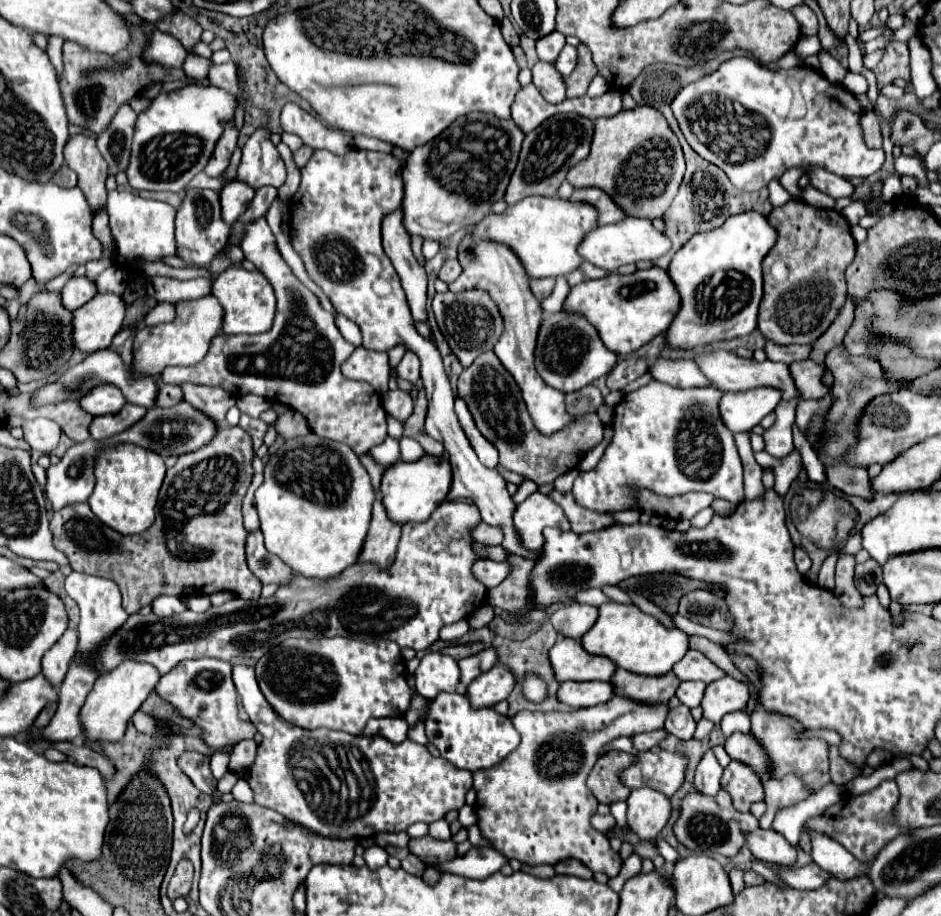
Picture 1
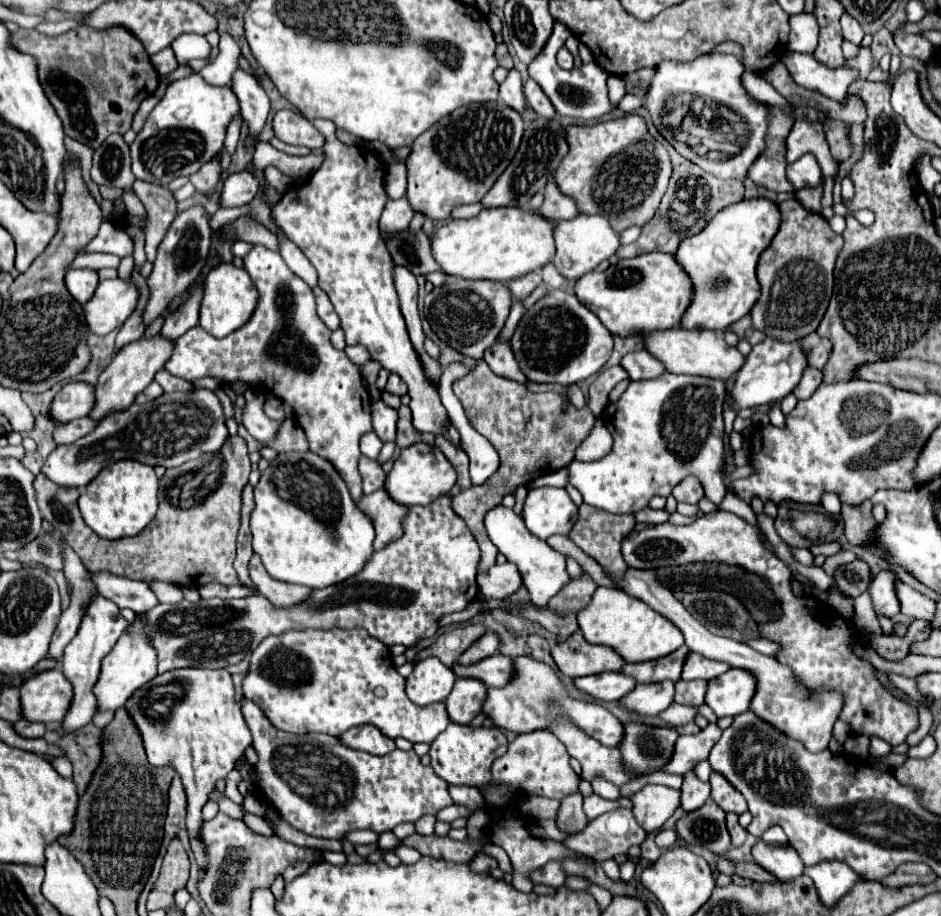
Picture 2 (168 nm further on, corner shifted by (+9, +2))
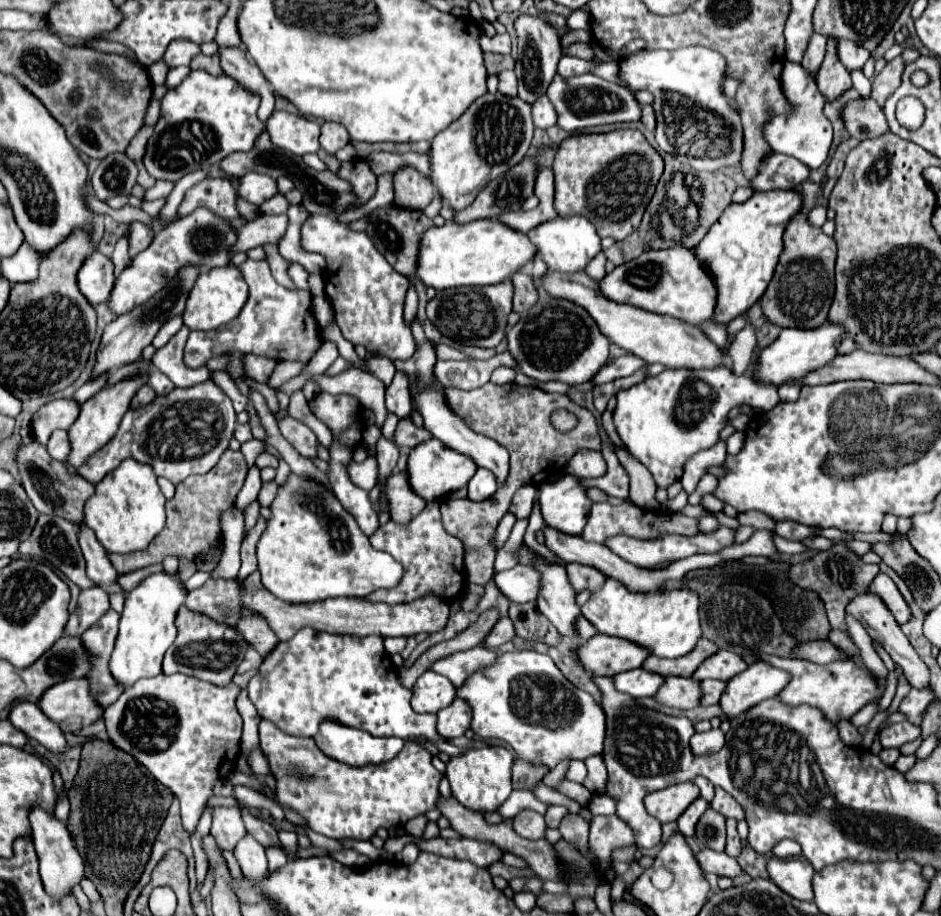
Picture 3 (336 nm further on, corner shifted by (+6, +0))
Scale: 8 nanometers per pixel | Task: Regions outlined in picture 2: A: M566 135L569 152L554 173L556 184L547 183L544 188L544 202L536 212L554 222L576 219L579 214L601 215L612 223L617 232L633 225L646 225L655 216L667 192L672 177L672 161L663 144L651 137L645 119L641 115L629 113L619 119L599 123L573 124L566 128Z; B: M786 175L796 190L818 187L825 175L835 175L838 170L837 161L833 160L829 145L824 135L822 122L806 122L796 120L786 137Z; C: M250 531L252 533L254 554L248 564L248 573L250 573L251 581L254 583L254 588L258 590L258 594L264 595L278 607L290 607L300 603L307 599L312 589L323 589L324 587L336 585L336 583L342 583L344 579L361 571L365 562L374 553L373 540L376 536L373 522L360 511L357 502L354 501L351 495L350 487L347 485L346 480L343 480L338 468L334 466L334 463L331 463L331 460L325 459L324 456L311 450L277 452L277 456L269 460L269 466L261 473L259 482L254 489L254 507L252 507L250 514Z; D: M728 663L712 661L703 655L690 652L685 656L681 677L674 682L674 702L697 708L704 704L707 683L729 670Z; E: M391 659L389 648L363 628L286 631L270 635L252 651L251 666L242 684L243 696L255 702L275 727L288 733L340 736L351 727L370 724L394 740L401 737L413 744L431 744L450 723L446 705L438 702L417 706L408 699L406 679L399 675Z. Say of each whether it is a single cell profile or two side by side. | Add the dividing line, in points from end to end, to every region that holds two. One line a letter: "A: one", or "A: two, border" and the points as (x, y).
A: two, border (556, 184), (560, 190), (574, 200), (580, 213)
B: two, border (788, 164), (809, 151), (825, 174)
C: two, border (254, 553), (259, 556), (266, 572), (272, 578), (304, 585), (310, 590)
D: two, border (680, 679), (691, 680), (698, 678), (707, 681)
E: one

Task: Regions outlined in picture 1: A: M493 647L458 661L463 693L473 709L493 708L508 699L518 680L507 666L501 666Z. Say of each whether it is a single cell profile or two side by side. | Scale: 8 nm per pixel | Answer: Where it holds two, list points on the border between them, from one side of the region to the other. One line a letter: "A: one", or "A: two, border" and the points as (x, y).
A: two, border (498, 663), (482, 672), (463, 687)

